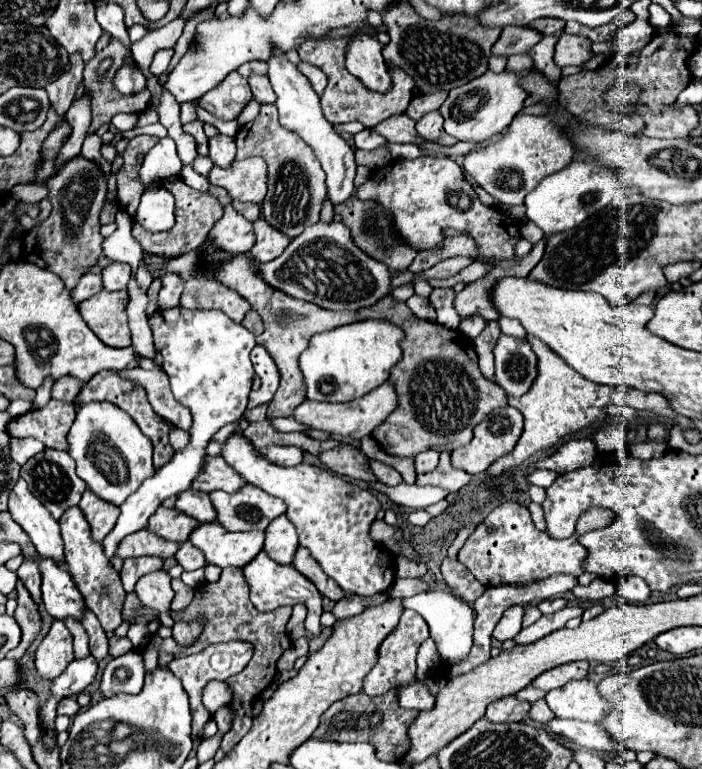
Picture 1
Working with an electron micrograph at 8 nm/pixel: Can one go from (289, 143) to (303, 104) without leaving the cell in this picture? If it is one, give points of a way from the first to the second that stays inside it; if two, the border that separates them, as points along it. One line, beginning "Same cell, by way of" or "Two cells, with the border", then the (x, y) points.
Two cells, with the border (275, 105), (278, 108), (279, 124), (305, 140), (319, 159), (326, 174), (329, 199)

